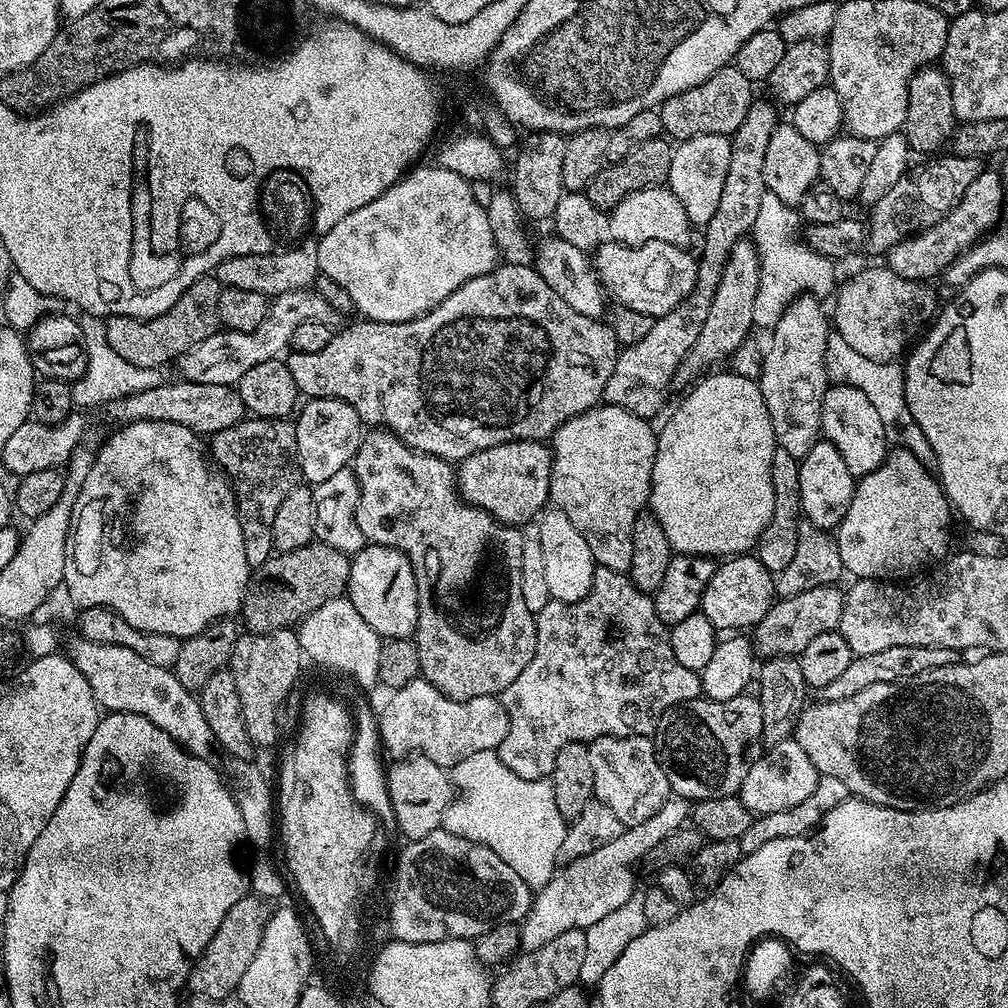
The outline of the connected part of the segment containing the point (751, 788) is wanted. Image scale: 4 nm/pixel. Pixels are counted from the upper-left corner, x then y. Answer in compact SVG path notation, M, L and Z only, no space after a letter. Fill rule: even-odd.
M793 738L771 745L756 759L754 766L750 766L750 774L746 774L738 795L749 812L765 816L774 814L776 810L790 810L790 806L798 806L798 802L804 801L812 793L820 778L814 762L810 762L806 756L806 750L802 750L802 746L798 746Z

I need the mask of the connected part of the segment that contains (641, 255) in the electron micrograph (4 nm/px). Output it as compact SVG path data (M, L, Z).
M611 238L605 239L595 249L594 269L603 290L622 308L650 317L665 316L678 302L682 302L694 290L697 257L688 253L687 247L651 240L630 247Z

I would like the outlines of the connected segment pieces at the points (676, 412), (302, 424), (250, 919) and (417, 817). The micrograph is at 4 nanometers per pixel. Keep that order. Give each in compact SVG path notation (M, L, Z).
M731 370L715 372L708 374L713 374L713 376L705 375L699 382L693 383L690 388L692 393L673 410L672 417L664 425L659 425L656 438L656 457L654 458L654 470L652 471L652 489L648 495L648 508L652 515L658 518L658 522L662 522L662 530L666 530L666 538L670 542L673 553L731 558L751 553L755 549L756 543L760 541L762 530L766 530L766 522L770 522L770 514L774 514L772 459L778 445L774 434L774 426L770 422L770 410L766 410L766 398L762 398L759 383L755 379L742 377Z
M318 396L307 401L308 405L299 409L295 417L296 425L296 467L309 485L326 482L338 474L338 470L349 467L356 459L356 451L366 435L366 425L358 418L358 410L344 400L329 396Z
M245 894L241 900L234 902L234 906L230 906L230 914L222 918L214 938L210 938L206 950L194 961L186 985L187 991L193 992L193 997L222 1001L229 999L239 989L242 974L246 974L258 945L262 943L266 919L265 901L259 895L252 895Z
M406 756L387 765L387 776L396 828L405 841L426 838L426 834L441 827L444 811L454 795L449 769L430 762L425 756Z

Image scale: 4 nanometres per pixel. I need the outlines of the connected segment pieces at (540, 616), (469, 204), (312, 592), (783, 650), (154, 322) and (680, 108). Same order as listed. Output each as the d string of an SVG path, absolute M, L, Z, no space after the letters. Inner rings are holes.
M597 567L594 582L590 586L590 594L586 594L586 598L573 604L563 604L560 600L551 599L546 606L542 606L540 612L535 613L535 618L536 649L534 650L534 658L530 658L530 662L526 662L526 670L522 670L522 674L518 674L518 678L514 678L514 682L510 682L510 686L506 686L506 690L498 697L508 715L506 738L502 738L498 749L500 760L506 766L510 766L510 770L514 770L514 774L518 774L518 778L543 780L551 777L554 761L558 759L558 750L562 750L562 746L566 746L570 742L583 744L603 736L655 737L660 719L672 707L676 704L685 704L687 700L697 699L701 695L700 674L694 670L686 670L686 666L682 666L682 662L678 662L678 658L674 658L674 650L670 646L670 638L668 637L669 625L664 624L662 618L658 618L658 610L654 610L652 596L638 590L623 572Z
M416 166L400 181L390 186L374 202L346 214L338 226L319 237L318 266L323 275L334 278L350 294L356 312L363 319L377 320L379 324L406 322L425 316L458 286L492 271L498 264L494 234L487 222L485 208L474 202L469 181L439 166Z
M319 542L269 556L267 562L251 573L248 589L244 591L243 627L249 632L273 632L299 625L322 602L345 595L351 565L349 553Z
M835 584L818 586L818 590L806 590L806 594L777 599L771 610L756 623L754 629L755 651L764 658L799 657L800 652L806 650L809 642L818 638L818 634L835 632L839 629L843 606L844 592Z
M215 275L198 278L184 291L182 298L166 310L166 314L149 320L139 320L133 316L109 316L104 320L106 340L126 362L134 362L139 368L163 369L163 364L176 362L198 346L203 339L214 335L222 328L218 314L218 298L222 285Z
M735 66L710 74L706 82L690 86L690 90L674 94L659 105L658 111L664 127L663 135L676 142L689 140L695 136L731 137L732 133L738 130L738 126L742 126L750 110L754 99L752 88L753 81L748 80L746 74L742 74L742 70Z

